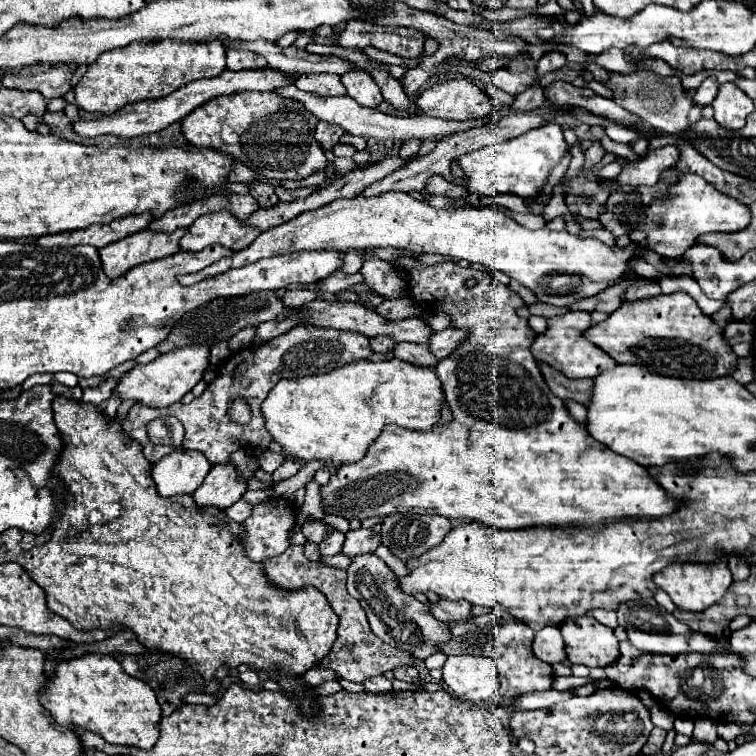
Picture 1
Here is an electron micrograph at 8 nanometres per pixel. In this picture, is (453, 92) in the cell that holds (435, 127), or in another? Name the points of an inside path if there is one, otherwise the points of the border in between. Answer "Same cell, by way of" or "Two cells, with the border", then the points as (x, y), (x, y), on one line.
Two cells, with the border (417, 111), (435, 118), (465, 121), (488, 116), (488, 113), (493, 111), (494, 105)

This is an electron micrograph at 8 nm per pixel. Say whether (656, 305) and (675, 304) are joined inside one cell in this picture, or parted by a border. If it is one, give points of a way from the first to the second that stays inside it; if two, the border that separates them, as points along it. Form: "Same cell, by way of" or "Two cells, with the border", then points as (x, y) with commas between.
Same cell, by way of (665, 304)

